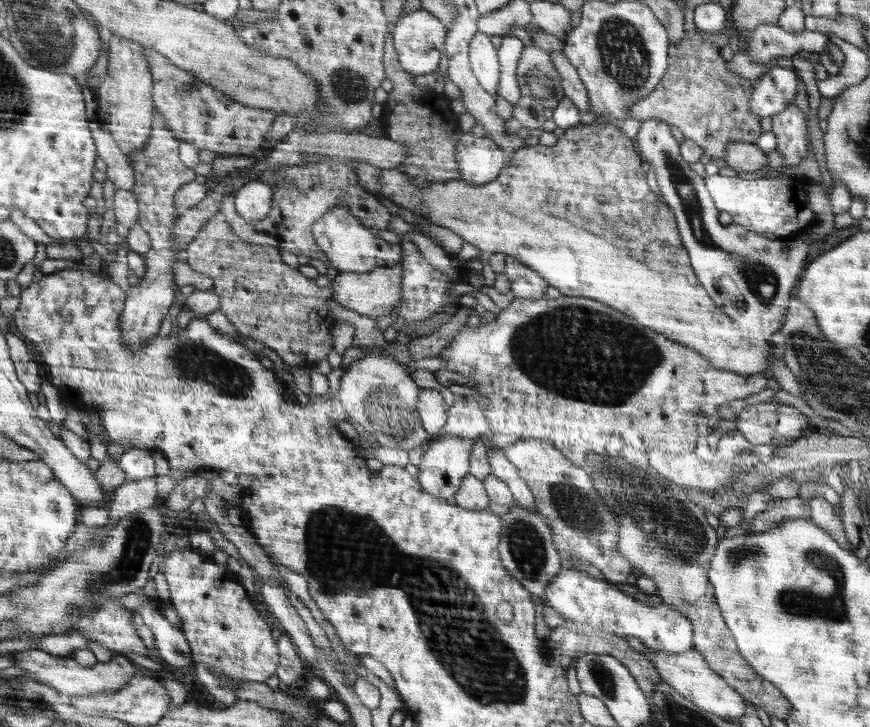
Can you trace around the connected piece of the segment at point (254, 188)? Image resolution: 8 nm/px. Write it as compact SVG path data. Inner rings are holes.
M256 179L246 183L236 195L239 213L246 221L253 223L266 219L270 214L274 192L264 180Z

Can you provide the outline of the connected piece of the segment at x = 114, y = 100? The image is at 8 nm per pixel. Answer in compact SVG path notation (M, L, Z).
M113 35L108 51L111 57L109 75L97 89L101 106L99 121L112 132L132 166L135 166L133 154L145 149L158 113L155 76L143 44L125 36Z

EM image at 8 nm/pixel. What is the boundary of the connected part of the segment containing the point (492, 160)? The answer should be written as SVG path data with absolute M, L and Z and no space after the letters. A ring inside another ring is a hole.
M462 131L455 144L455 159L463 181L483 185L497 178L509 157L492 139Z

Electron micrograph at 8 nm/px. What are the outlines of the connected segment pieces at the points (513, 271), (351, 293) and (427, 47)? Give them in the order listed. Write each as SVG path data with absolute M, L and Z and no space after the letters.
M505 257L503 270L511 281L511 290L516 298L522 300L538 300L546 295L548 281L529 266L522 264L517 258Z
M399 260L396 266L382 266L362 274L339 273L330 284L335 292L334 299L340 303L341 307L355 311L359 315L370 316L374 320L382 315L390 315L400 304L400 297L403 295L403 268L401 264L402 262Z
M416 9L400 16L393 31L393 45L402 68L414 75L428 75L438 69L446 43L447 28L435 14Z

